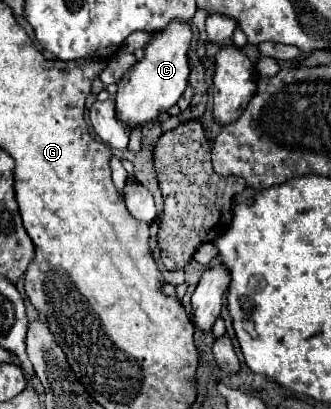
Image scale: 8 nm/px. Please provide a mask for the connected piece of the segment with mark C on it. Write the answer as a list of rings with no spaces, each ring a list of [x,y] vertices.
[[[173,21],[167,29],[155,33],[155,39],[151,39],[145,47],[145,57],[139,59],[119,81],[119,89],[115,93],[115,111],[119,121],[123,121],[129,129],[155,123],[161,113],[169,111],[179,101],[189,77],[187,49],[191,37],[193,33],[189,29],[189,23]]]

